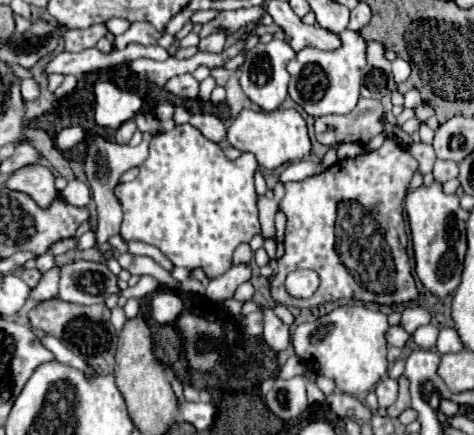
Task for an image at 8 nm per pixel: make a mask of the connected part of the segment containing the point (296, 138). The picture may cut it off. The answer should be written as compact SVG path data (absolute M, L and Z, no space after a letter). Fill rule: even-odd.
M242 110L238 118L228 126L226 140L230 146L252 152L262 168L274 170L286 162L302 160L310 152L310 138L306 130L304 118L296 110L274 110L274 112L262 112L262 110Z

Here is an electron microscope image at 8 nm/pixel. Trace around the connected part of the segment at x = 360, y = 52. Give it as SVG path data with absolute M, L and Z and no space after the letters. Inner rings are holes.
M344 30L338 36L342 40L338 50L322 52L316 48L304 48L288 62L288 72L292 74L288 96L314 118L324 114L348 114L360 98L360 76L362 66L366 66L366 40L352 30Z

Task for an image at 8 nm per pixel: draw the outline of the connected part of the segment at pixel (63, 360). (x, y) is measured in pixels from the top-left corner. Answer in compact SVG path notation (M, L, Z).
M44 336L44 338L40 338L42 340L42 344L56 356L56 360L60 362L60 364L68 364L70 368L76 368L76 370L80 370L80 372L84 372L86 376L90 376L90 374L94 374L94 370L88 366L88 364L84 364L84 360L80 358L80 356L76 356L70 348L66 348L60 340L56 340L54 336Z

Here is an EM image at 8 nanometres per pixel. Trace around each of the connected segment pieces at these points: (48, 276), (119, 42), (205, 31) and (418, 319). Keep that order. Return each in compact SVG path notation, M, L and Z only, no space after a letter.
M52 268L42 276L40 284L30 290L30 298L42 302L42 300L56 298L56 294L58 294L58 268Z
M132 22L128 32L114 38L114 46L116 48L126 48L132 42L142 44L142 46L150 46L150 44L156 44L158 38L160 38L160 32L156 32L156 28L152 24L148 24L148 22Z
M254 6L254 8L248 8L248 10L234 10L234 12L220 12L212 22L202 26L200 36L208 36L208 34L218 32L218 30L222 30L226 34L234 34L242 26L260 20L264 12L266 10L262 6Z
M406 308L402 312L402 328L412 334L416 332L416 328L424 326L430 322L430 314L424 308Z

